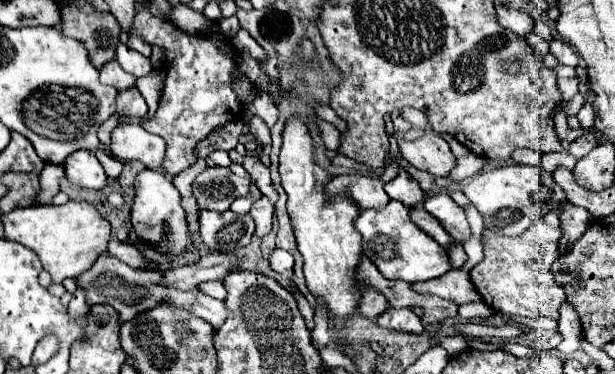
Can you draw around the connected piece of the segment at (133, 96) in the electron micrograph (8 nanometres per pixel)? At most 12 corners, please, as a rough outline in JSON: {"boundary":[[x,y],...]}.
{"boundary":[[137,87],[117,95],[117,111],[145,117],[147,103]]}

